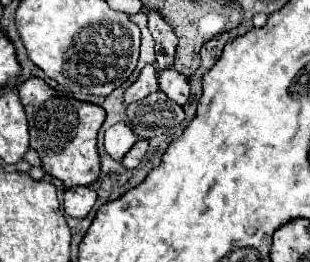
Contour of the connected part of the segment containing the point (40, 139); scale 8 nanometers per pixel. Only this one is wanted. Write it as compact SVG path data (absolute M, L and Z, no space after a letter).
M40 78L24 80L18 86L18 94L28 116L30 146L38 152L44 172L52 178L58 178L68 188L64 192L64 212L72 218L86 218L96 202L96 192L88 186L94 184L100 176L96 134L106 118L104 108L74 98L62 98Z

